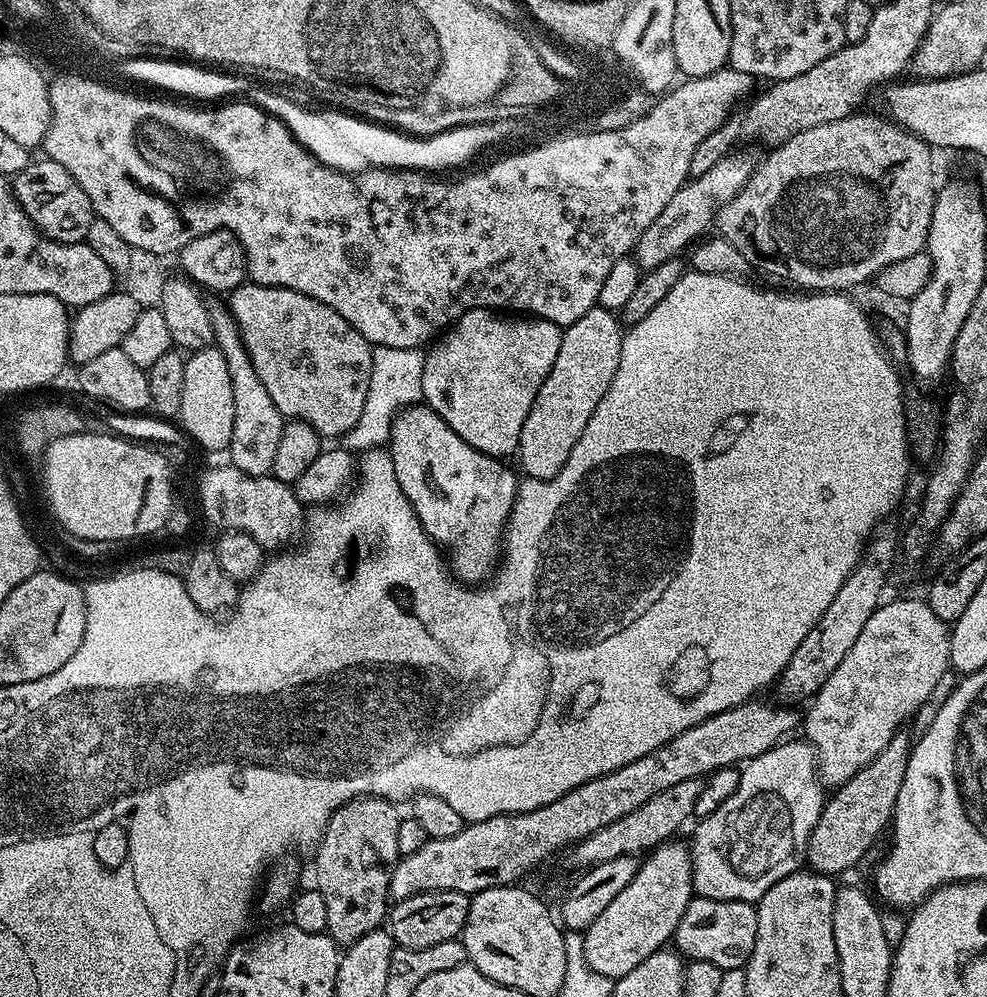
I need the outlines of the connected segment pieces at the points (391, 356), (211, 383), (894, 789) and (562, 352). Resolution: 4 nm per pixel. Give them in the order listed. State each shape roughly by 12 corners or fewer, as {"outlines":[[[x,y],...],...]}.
{"outlines":[[[375,345],[362,414],[339,447],[380,450],[424,399],[420,348]],[[213,346],[184,365],[179,423],[223,453],[234,434],[234,390]],[[901,730],[825,799],[807,867],[848,872],[892,823],[913,737]],[[599,306],[563,329],[518,457],[566,466],[618,374],[624,332]]]}

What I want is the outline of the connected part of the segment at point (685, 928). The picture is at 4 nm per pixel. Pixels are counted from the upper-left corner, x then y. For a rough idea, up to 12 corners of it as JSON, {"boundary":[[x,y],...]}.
{"boundary":[[696,896],[675,951],[743,968],[758,938],[755,903]]}

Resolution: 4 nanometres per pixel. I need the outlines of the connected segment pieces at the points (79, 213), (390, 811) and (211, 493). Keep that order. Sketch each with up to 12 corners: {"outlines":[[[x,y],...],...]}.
{"outlines":[[[33,159],[12,194],[40,233],[87,241],[94,218],[66,166]],[[346,802],[315,845],[327,933],[385,923],[397,805]],[[230,462],[201,478],[200,508],[218,530],[265,550],[301,539],[293,485]]]}

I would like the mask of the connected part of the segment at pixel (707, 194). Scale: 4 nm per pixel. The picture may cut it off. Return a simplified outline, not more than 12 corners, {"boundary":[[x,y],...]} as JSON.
{"boundary":[[736,150],[685,182],[636,243],[640,268],[683,253],[746,186]]}

